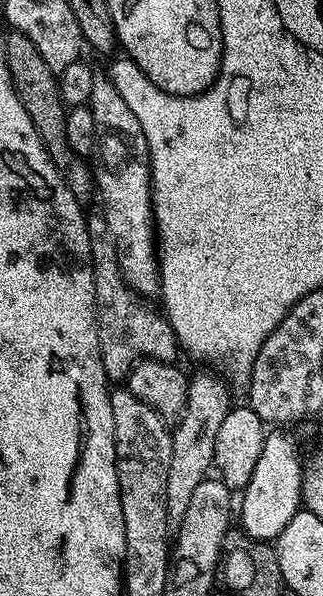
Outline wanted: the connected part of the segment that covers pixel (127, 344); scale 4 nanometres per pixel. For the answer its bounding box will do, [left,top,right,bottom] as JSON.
[91,236,177,383]

